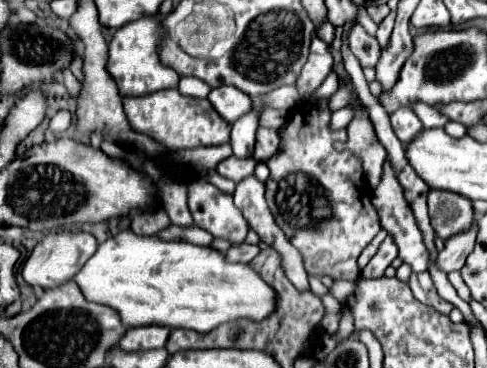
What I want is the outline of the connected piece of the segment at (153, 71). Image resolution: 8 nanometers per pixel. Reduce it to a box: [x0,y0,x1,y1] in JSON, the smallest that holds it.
[107,16,179,96]

